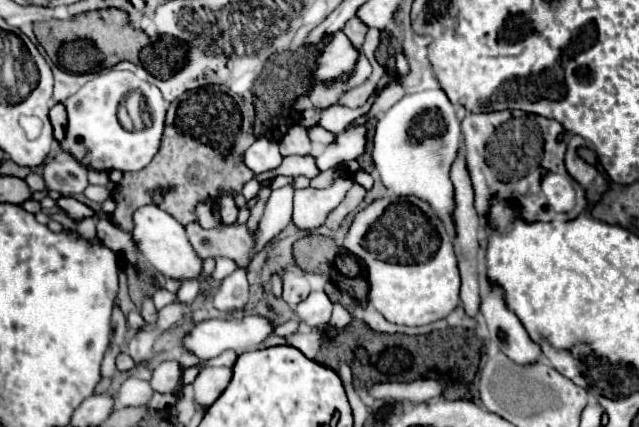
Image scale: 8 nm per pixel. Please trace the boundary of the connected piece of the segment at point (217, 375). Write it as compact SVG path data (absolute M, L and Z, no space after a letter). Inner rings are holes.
M207 366L201 370L201 374L195 378L195 402L203 408L209 408L227 388L229 380L233 376L233 370L227 366Z

